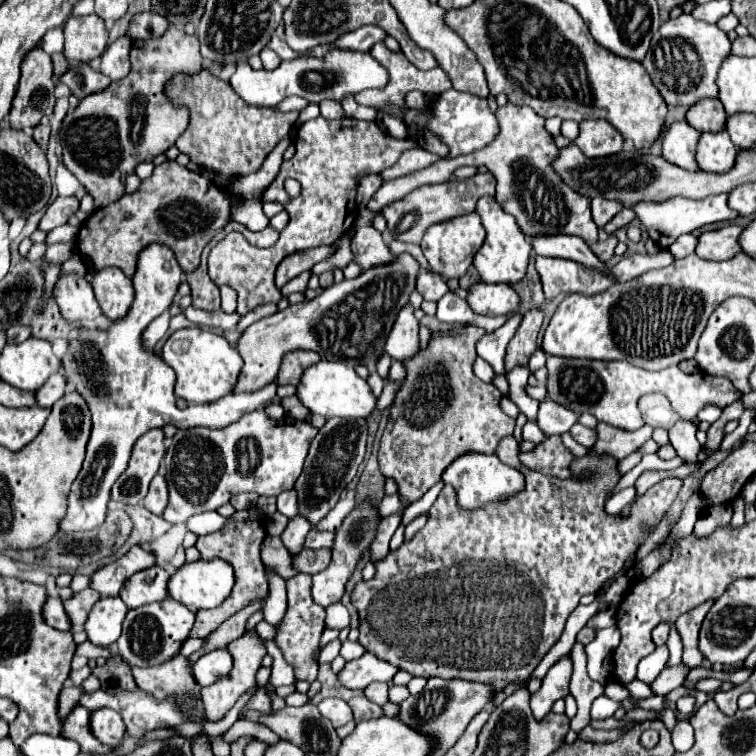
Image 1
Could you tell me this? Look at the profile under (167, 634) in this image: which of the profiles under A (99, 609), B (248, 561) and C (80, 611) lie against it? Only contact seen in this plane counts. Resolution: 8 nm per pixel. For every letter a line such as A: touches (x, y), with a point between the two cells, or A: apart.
A: touches (121, 626)
B: touches (193, 624)
C: apart

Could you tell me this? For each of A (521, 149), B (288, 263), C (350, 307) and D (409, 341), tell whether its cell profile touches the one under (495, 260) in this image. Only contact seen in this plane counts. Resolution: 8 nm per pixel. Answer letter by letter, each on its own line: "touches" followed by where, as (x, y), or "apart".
A: touches (513, 217)
B: apart
C: apart
D: apart

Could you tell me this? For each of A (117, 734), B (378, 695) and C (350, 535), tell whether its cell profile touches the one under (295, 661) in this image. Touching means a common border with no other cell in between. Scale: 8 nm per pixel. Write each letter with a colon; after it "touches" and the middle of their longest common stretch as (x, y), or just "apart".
A: apart
B: apart
C: touches (312, 597)

